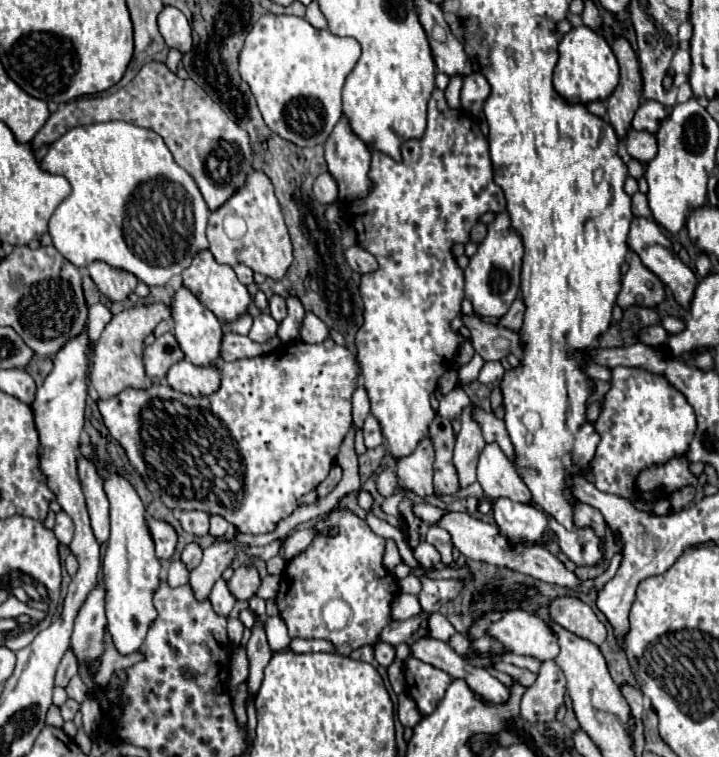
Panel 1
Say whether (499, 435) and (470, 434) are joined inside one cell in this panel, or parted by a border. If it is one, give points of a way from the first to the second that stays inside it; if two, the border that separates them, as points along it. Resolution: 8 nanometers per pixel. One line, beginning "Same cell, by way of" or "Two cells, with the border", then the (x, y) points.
Two cells, with the border (474, 406), (473, 415), (474, 418), (477, 419), (478, 424), (481, 426), (483, 437), (487, 445)

